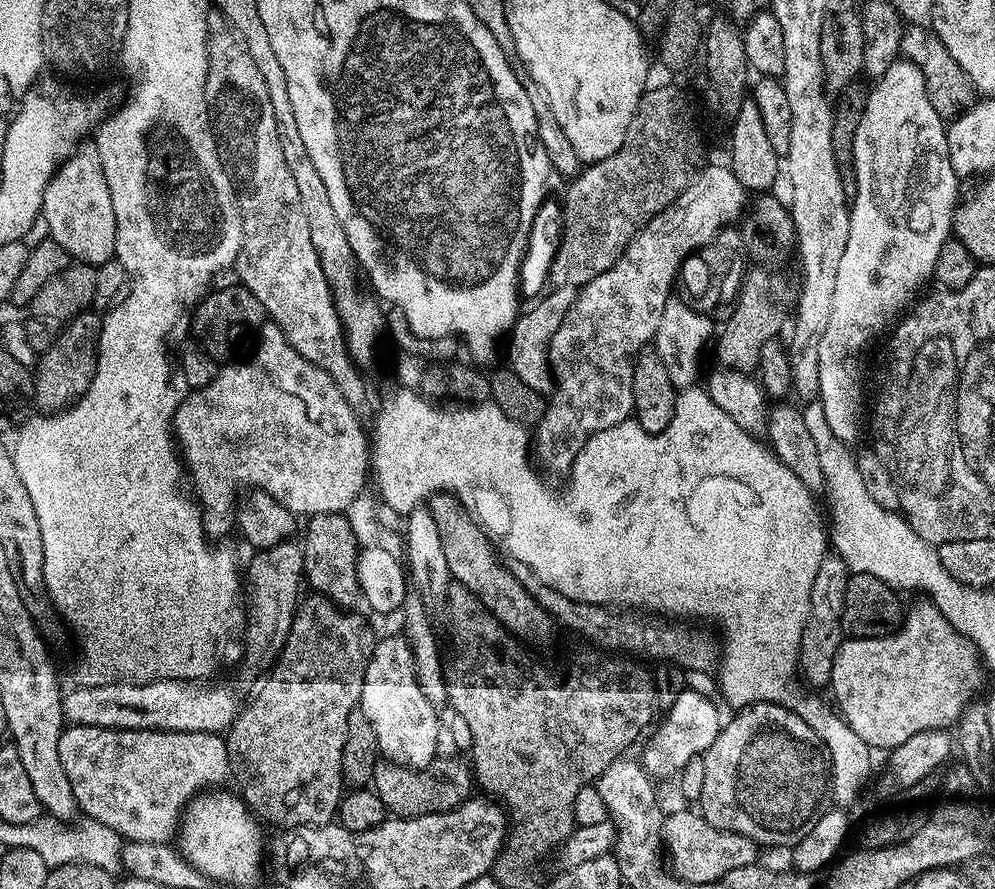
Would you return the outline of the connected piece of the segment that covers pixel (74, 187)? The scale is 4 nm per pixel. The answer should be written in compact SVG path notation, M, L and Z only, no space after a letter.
M81 143L72 155L57 168L52 176L52 181L49 182L44 191L42 217L49 224L49 237L54 242L58 242L58 246L62 246L62 250L66 250L73 261L99 266L115 257L114 204L110 202L110 186L106 186L106 174L102 170L102 162L95 143Z

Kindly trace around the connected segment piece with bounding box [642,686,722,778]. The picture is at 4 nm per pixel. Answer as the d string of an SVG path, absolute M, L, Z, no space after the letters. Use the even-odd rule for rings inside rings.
M692 686L685 687L674 698L674 702L663 713L664 721L660 725L655 725L656 733L652 736L652 741L644 748L644 760L642 767L649 777L657 778L664 772L664 767L679 770L686 762L694 756L703 756L704 751L718 738L722 727L720 712L716 709L716 704L708 696L703 696L700 692L695 692Z

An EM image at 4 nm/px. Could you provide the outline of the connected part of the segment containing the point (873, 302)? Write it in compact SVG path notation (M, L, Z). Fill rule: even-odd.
M897 59L896 63L890 66L890 70L886 70L886 74L879 77L871 85L868 101L858 126L858 134L854 134L852 165L856 171L856 195L851 197L850 200L850 211L852 213L850 234L846 242L846 250L842 250L842 258L838 258L838 275L834 281L834 307L830 309L830 322L818 342L818 400L822 404L823 413L826 414L828 427L842 442L849 442L848 440L854 439L860 432L860 380L856 377L856 372L852 367L855 366L856 359L863 354L864 347L875 336L882 335L881 337L883 337L897 323L898 316L895 316L892 312L901 311L900 313L903 313L917 299L918 293L916 291L927 280L931 281L933 279L932 271L938 262L938 250L942 250L942 246L952 236L952 216L956 212L958 203L958 188L956 192L958 177L954 166L950 166L945 121L941 120L939 114L934 110L934 106L930 106L930 98L926 94L926 82L919 63L912 61L911 64L910 61L904 59Z

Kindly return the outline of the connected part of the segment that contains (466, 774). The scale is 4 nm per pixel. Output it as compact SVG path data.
M380 758L373 766L370 784L378 794L378 798L382 798L385 809L393 817L402 820L449 812L464 803L474 792L474 776L469 765L465 761L463 764L460 760L443 760L443 758L437 758L427 768L419 770Z

